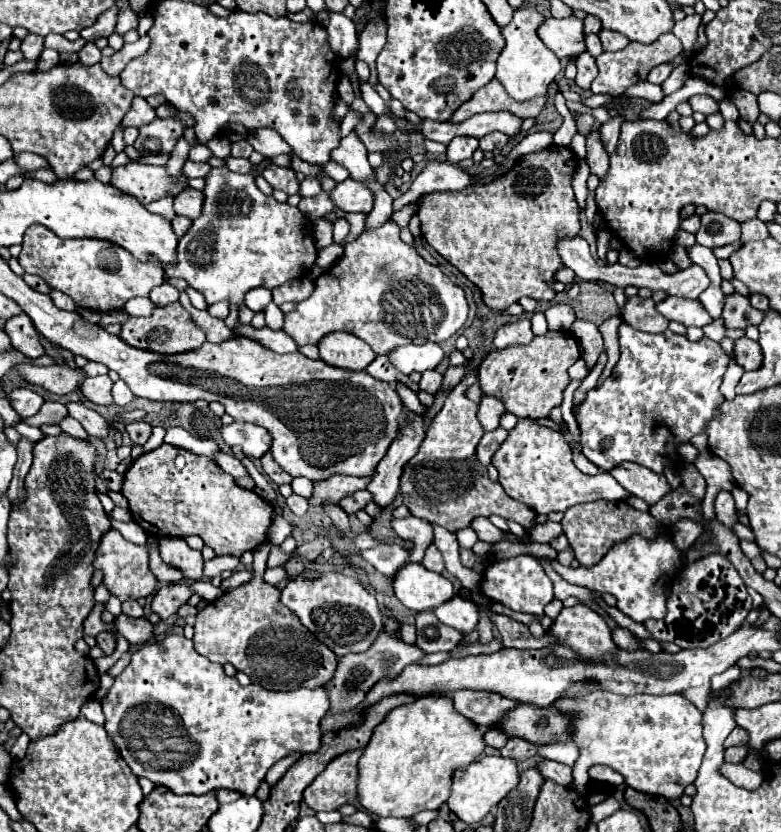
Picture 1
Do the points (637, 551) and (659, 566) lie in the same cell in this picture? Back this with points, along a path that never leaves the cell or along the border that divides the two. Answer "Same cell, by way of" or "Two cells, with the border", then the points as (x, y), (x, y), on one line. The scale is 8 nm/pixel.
Same cell, by way of (647, 559)

